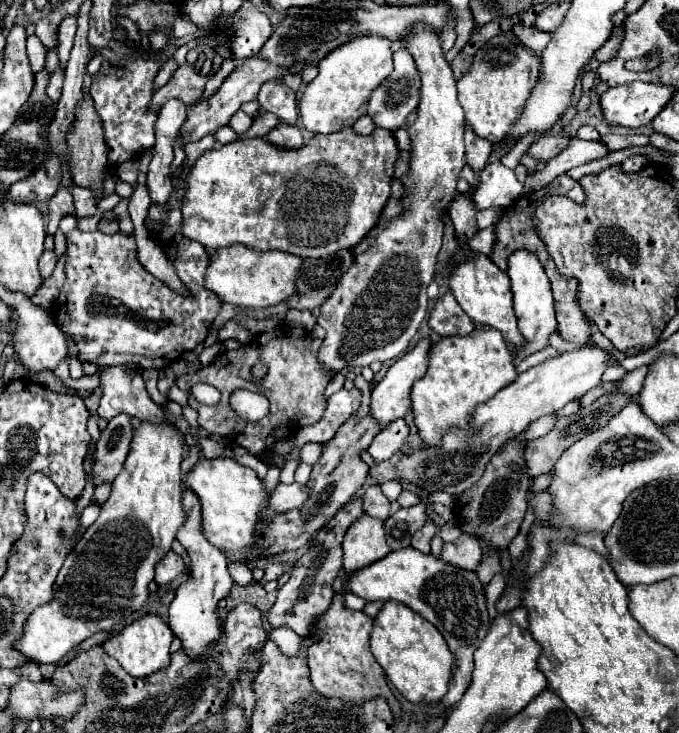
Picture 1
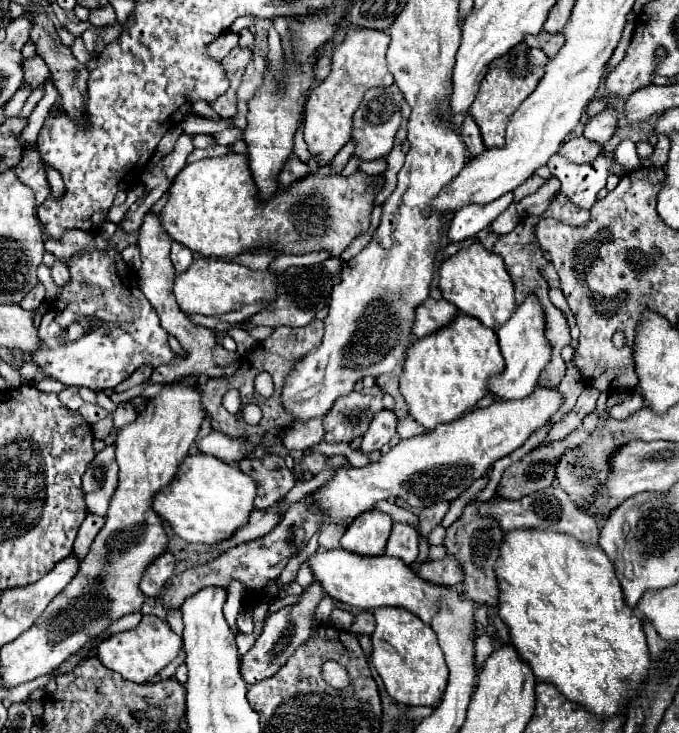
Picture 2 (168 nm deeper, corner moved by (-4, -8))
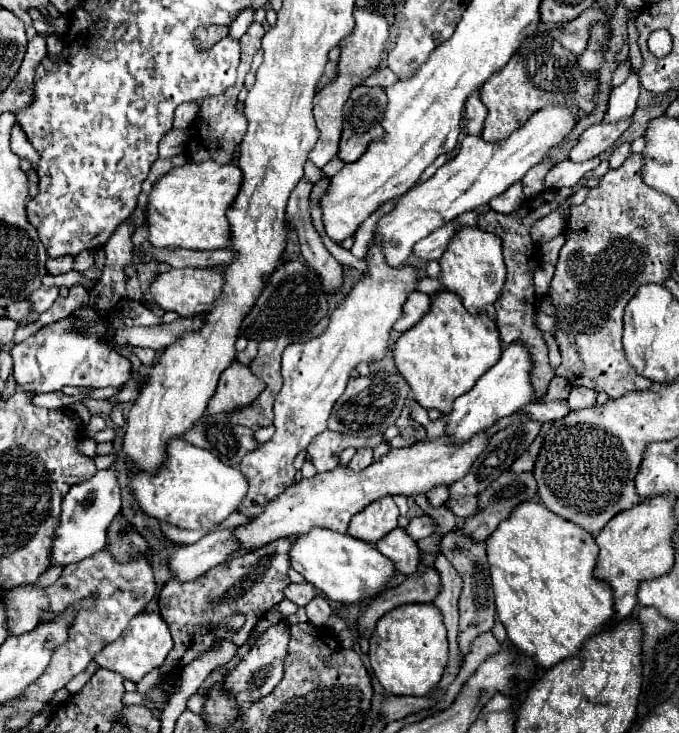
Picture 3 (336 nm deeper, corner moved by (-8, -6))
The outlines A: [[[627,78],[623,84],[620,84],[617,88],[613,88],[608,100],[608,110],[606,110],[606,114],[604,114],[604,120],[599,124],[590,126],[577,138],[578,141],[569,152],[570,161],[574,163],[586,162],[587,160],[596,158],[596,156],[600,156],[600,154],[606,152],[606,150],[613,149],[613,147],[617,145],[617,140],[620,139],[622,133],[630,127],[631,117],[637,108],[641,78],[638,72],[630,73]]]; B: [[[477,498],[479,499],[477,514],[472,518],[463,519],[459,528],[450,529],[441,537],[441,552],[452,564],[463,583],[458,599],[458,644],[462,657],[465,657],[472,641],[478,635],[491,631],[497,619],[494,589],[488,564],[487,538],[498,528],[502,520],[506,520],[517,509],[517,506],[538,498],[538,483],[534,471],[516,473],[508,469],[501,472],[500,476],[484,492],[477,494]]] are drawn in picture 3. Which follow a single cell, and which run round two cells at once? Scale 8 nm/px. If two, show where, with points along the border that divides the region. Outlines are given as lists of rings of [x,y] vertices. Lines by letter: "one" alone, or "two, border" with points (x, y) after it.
A: two, border (630, 119), (626, 118), (617, 122), (603, 122)
B: two, border (459, 528), (476, 539), (486, 540)

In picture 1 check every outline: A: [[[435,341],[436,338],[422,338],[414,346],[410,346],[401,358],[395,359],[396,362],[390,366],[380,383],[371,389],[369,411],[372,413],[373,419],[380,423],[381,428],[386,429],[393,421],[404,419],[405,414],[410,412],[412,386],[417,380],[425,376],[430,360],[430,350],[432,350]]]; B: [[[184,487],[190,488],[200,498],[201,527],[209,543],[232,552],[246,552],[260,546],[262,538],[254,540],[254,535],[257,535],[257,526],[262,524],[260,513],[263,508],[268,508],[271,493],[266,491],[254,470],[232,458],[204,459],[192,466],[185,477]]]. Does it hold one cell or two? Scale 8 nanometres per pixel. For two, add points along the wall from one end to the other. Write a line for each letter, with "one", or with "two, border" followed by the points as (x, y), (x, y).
A: one
B: one

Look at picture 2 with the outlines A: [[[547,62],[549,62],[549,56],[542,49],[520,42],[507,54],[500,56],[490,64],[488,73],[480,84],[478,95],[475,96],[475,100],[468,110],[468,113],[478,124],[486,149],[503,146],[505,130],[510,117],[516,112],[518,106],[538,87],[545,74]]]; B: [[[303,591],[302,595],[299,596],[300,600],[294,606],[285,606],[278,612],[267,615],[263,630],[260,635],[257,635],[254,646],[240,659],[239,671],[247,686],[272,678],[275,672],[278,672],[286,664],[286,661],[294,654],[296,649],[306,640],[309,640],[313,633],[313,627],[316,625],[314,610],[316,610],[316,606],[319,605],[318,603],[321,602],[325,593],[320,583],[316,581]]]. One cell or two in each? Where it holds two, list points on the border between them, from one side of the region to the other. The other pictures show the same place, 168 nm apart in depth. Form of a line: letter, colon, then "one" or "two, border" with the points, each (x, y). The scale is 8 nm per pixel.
A: one
B: one

